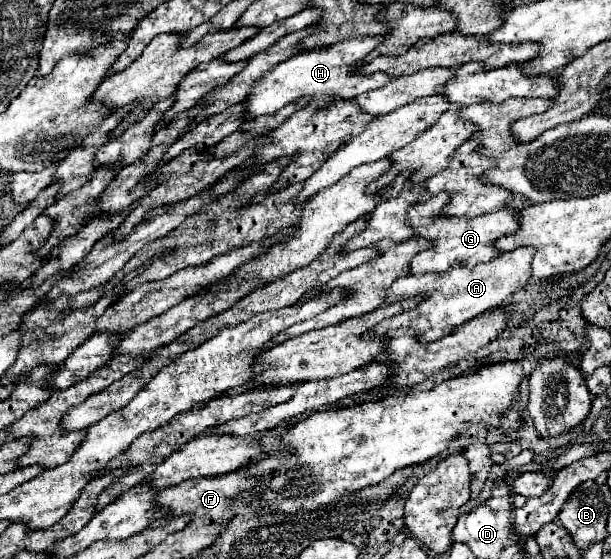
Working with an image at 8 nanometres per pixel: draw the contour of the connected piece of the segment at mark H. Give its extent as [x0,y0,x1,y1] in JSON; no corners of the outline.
[247,36,393,118]

